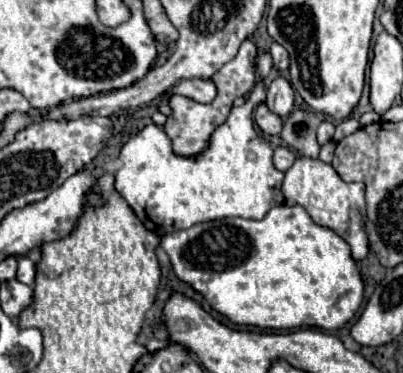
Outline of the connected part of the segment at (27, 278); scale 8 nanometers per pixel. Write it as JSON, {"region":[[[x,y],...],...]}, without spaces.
{"region":[[[27,256],[19,258],[19,270],[17,270],[17,280],[23,284],[33,286],[35,284],[35,262]]]}

